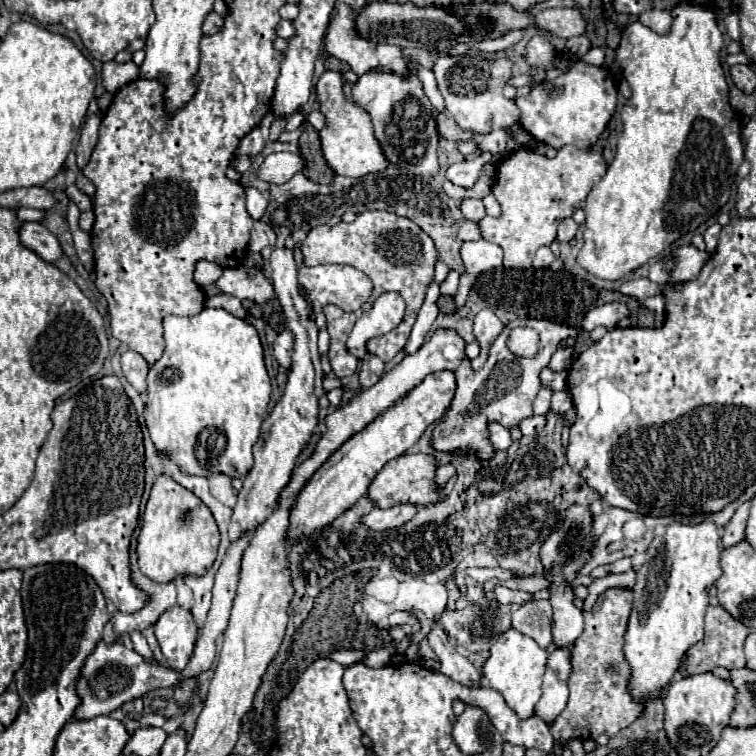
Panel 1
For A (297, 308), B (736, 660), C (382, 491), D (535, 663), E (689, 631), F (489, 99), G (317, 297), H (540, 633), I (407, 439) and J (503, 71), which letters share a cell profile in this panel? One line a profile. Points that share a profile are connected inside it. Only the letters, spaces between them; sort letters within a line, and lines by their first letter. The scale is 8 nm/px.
A
B
C
D
E
F J
G
H
I

